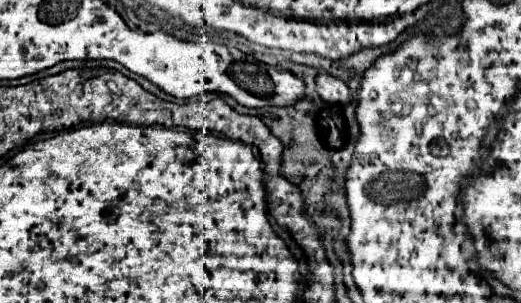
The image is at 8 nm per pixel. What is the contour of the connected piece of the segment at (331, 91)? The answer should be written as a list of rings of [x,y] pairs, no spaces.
[[[320,71],[316,75],[316,91],[318,95],[326,101],[326,103],[340,103],[340,105],[348,105],[348,85],[324,71]]]

